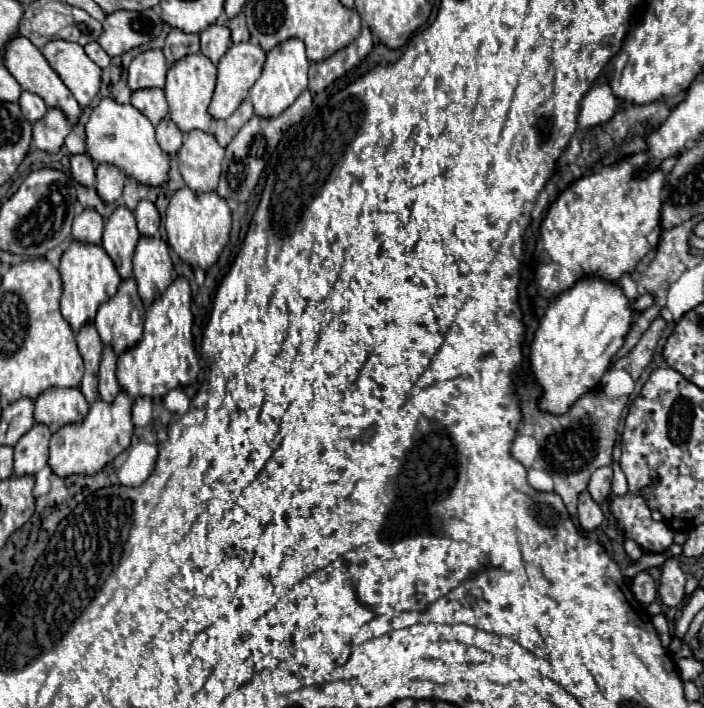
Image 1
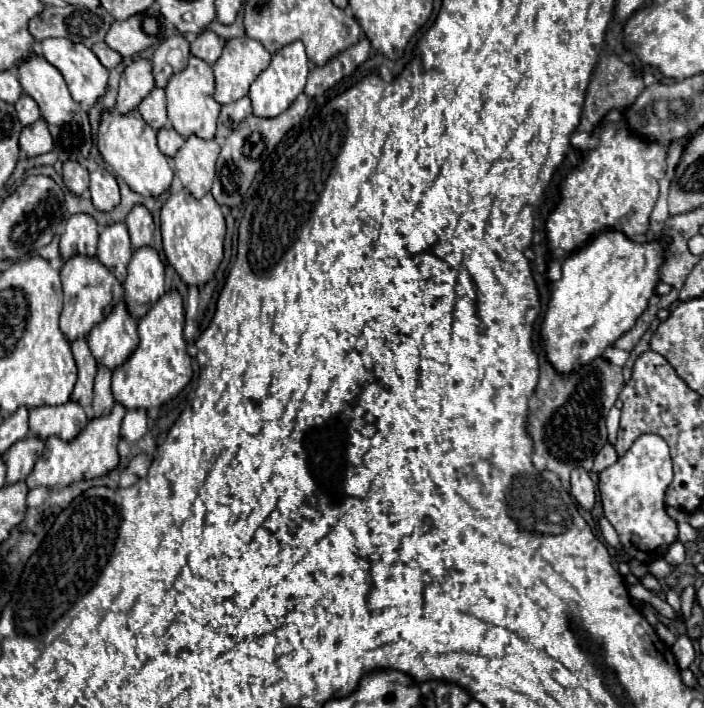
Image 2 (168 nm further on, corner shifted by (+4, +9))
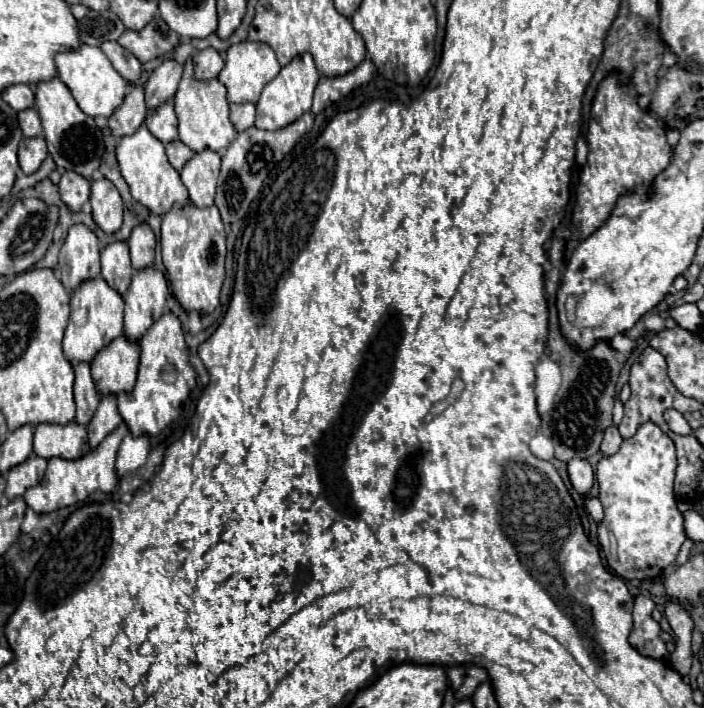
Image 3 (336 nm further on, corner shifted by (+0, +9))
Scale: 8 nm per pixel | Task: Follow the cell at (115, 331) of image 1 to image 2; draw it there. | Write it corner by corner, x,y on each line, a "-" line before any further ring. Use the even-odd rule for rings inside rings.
124,301
116,303
108,317
94,325
88,333
88,345
98,361
108,369
116,369
138,347
136,321
132,319

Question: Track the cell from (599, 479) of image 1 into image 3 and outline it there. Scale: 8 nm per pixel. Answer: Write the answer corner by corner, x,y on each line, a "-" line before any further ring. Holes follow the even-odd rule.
610,425
610,427
606,429
604,439
602,439
602,445
600,445
602,455
612,455
612,453
616,453
618,447
620,447
620,443
622,443
622,437
620,437
616,425

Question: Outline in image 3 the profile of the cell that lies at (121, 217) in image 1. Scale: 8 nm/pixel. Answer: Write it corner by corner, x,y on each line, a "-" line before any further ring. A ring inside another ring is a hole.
116,241
102,251
100,259
102,259
102,279
120,295
124,295
132,279
128,245
124,241

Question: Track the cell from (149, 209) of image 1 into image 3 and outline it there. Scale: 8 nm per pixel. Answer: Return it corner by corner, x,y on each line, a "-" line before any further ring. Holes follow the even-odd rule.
144,223
138,225
128,239
128,249
130,249
130,259
132,259
132,269
134,271
152,267
154,247
156,247
156,239
154,239
152,229

